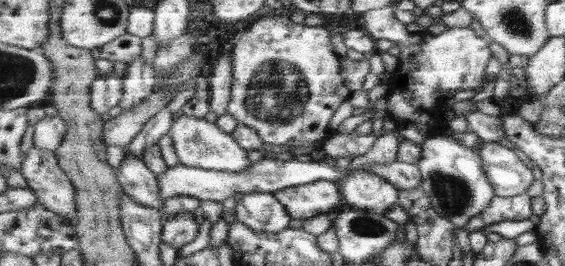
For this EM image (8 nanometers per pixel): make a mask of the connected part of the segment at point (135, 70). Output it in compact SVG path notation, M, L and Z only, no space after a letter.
M143 57L128 62L128 69L123 79L124 97L119 106L129 110L140 105L149 95L154 93L157 85L155 67Z

